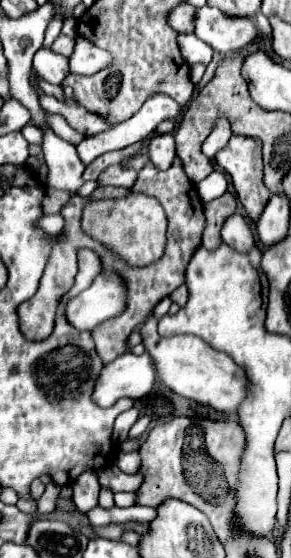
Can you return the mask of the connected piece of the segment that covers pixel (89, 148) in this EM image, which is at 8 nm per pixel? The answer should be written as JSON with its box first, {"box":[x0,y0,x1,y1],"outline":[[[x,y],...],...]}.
{"box":[77,94,183,164],"outline":[[[155,94],[155,96],[147,98],[145,104],[143,104],[143,108],[141,108],[133,118],[129,118],[127,122],[121,122],[121,124],[117,124],[115,128],[105,130],[105,132],[99,132],[99,134],[95,134],[95,136],[83,138],[83,140],[79,142],[79,146],[77,146],[77,154],[79,154],[79,158],[81,158],[83,164],[89,164],[89,162],[93,162],[97,156],[105,154],[105,152],[121,150],[121,148],[127,148],[127,146],[131,146],[131,144],[135,144],[135,142],[145,140],[147,136],[151,136],[151,134],[155,132],[155,128],[159,126],[159,122],[169,120],[169,118],[177,118],[181,112],[183,112],[183,108],[181,108],[173,98],[169,98],[167,94]]]}

